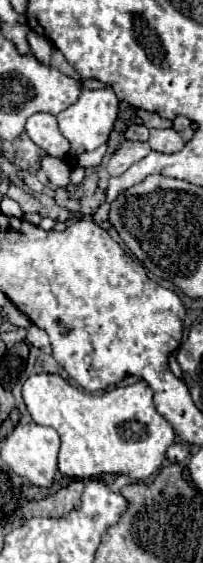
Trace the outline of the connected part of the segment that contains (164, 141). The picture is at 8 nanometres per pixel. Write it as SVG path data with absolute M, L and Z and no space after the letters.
M173 128L171 130L151 130L149 146L155 152L173 154L173 152L179 152L185 146L185 142L181 140L181 136Z

